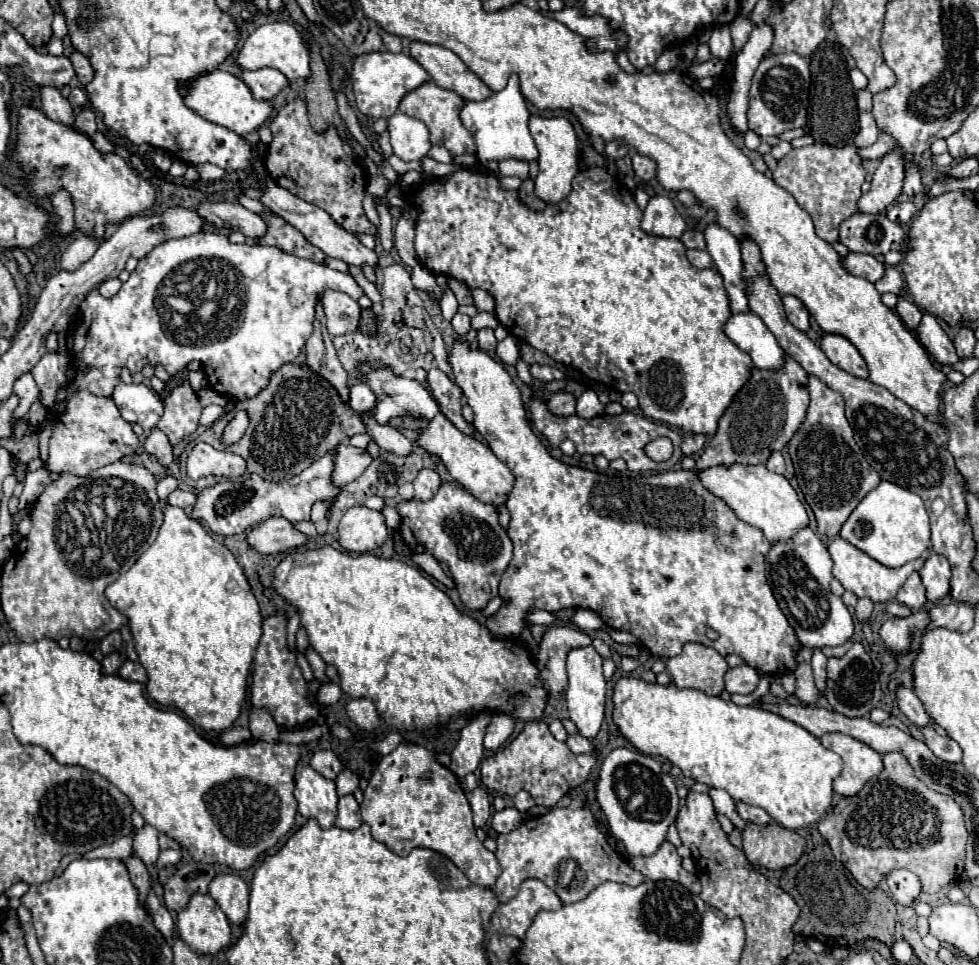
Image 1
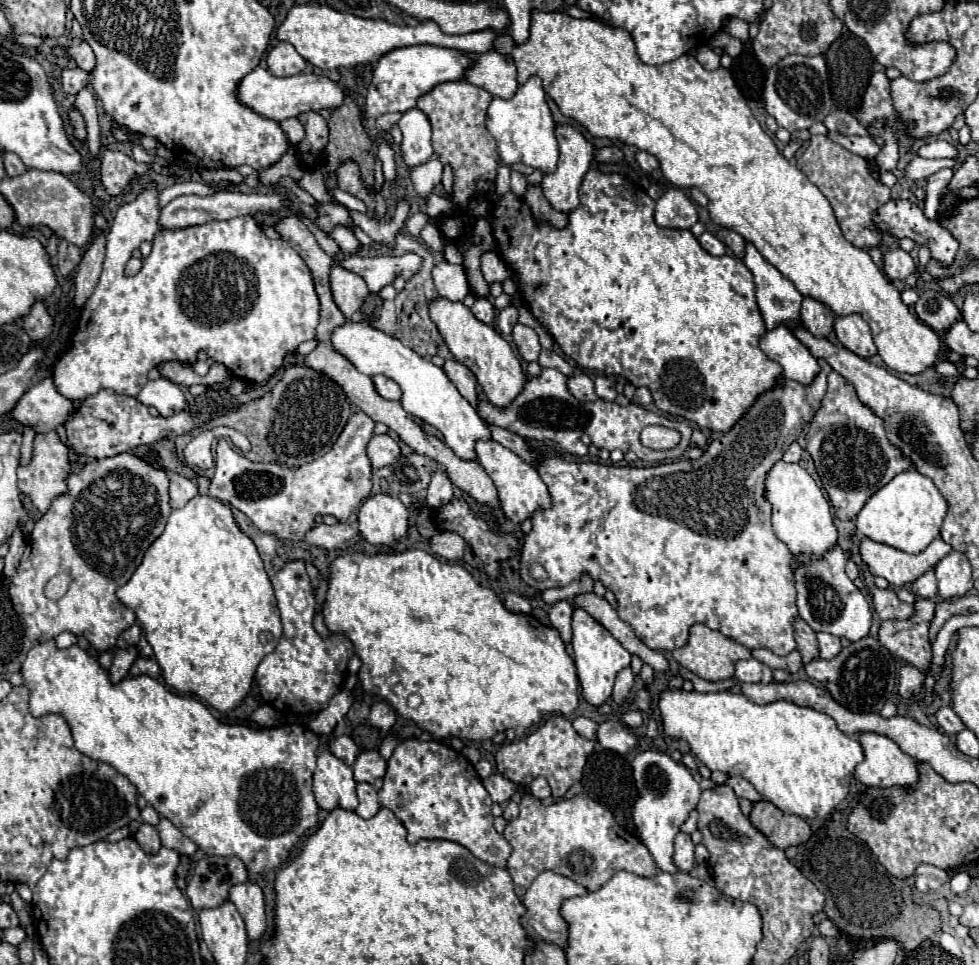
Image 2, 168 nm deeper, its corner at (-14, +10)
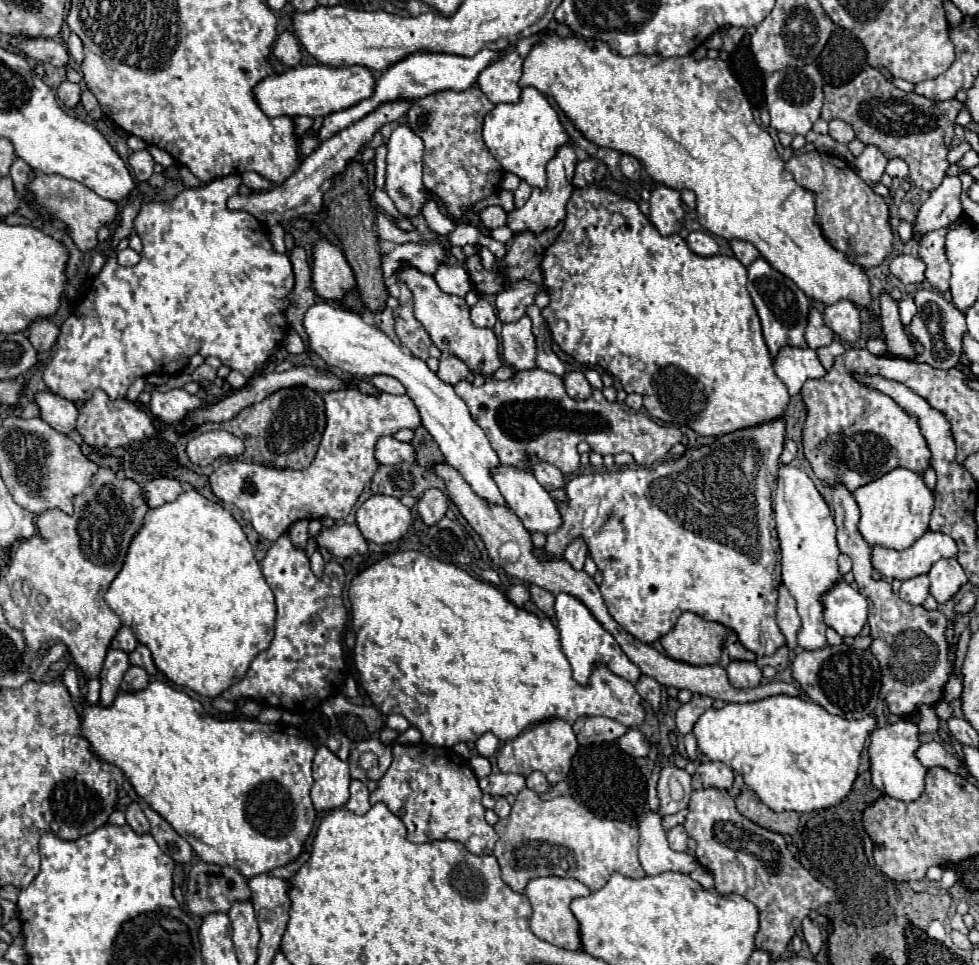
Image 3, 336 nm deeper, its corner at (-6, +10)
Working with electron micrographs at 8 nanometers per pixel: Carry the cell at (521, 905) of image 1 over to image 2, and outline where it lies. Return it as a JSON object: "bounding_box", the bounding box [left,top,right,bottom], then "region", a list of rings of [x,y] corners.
{"bounding_box":[521,871,587,949],"region":[[[543,871],[533,883],[531,887],[527,889],[527,893],[523,895],[523,905],[527,907],[527,915],[521,919],[525,931],[537,939],[537,941],[543,941],[543,943],[551,943],[551,945],[557,945],[561,949],[567,947],[567,923],[565,919],[561,917],[561,905],[565,899],[569,897],[577,897],[577,895],[587,895],[587,889],[579,883],[575,883],[573,879],[569,877],[563,877],[563,875],[557,875],[553,871]]]}

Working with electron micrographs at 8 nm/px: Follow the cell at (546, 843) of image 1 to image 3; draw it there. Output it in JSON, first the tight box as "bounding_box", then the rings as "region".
{"bounding_box":[493,789,645,893],"region":[[[531,789],[519,791],[511,815],[497,821],[495,833],[499,841],[493,855],[499,861],[501,877],[517,893],[525,891],[529,879],[547,875],[573,877],[591,891],[599,891],[613,871],[625,877],[645,877],[637,859],[637,829],[623,821],[599,819],[569,795],[543,801]]]}

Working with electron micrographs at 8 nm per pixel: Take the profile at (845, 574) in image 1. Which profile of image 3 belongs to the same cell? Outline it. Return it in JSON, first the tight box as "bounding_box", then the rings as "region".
{"bounding_box":[871,531,957,579],"region":[[[927,531],[905,551],[893,551],[881,545],[871,547],[873,567],[885,579],[911,579],[927,573],[941,557],[955,557],[957,545],[949,535]]]}

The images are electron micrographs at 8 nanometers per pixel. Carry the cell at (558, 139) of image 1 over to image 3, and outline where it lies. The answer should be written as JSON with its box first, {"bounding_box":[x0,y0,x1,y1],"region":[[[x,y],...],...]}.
{"bounding_box":[507,145,577,233],"region":[[[561,145],[555,153],[555,157],[547,163],[547,187],[545,189],[533,189],[529,201],[525,203],[525,207],[515,209],[513,213],[509,213],[507,225],[513,233],[523,231],[523,227],[527,227],[529,231],[543,231],[543,227],[555,227],[559,221],[565,219],[565,205],[573,193],[573,175],[575,175],[575,165],[577,165],[577,155],[573,145]]]}

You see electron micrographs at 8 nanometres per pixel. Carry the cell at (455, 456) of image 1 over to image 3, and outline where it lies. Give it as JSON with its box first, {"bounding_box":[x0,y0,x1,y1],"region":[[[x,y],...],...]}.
{"bounding_box":[491,465,561,533],"region":[[[497,465],[491,469],[491,477],[497,483],[501,495],[505,497],[507,505],[513,509],[513,513],[521,519],[525,529],[529,531],[541,531],[541,533],[551,533],[561,525],[561,515],[557,511],[557,505],[549,491],[525,469],[513,467],[513,465]]]}

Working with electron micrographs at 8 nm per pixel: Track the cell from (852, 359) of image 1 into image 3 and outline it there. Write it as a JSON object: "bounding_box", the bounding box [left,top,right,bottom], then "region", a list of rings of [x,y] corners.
{"bounding_box":[823,301,861,345],"region":[[[839,301],[835,305],[825,307],[823,313],[825,325],[833,329],[833,333],[851,345],[855,345],[861,337],[861,319],[859,319],[859,309],[851,301]]]}

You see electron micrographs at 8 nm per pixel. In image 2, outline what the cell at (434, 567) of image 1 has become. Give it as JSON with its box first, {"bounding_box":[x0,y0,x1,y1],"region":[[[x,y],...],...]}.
{"bounding_box":[431,531,467,561],"region":[[[439,531],[431,539],[431,551],[447,561],[461,561],[465,549],[467,549],[465,539],[461,535],[455,535],[453,531]]]}

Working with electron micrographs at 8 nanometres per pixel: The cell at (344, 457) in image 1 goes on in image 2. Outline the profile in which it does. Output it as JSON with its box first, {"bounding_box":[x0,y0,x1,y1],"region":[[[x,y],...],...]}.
{"bounding_box":[367,435,401,469],"region":[[[375,435],[367,445],[367,455],[373,469],[379,469],[395,463],[395,459],[399,459],[401,455],[401,449],[389,435]]]}

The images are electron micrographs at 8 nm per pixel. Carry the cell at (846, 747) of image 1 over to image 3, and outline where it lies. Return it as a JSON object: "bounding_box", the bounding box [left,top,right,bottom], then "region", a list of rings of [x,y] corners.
{"bounding_box":[869,721,927,801],"region":[[[897,721],[889,727],[883,729],[875,729],[871,733],[871,743],[869,743],[869,773],[871,773],[871,781],[873,785],[899,801],[915,801],[919,799],[919,795],[923,793],[923,779],[927,769],[917,761],[915,757],[915,749],[919,747],[919,739],[917,739],[917,725],[909,723],[909,721]]]}

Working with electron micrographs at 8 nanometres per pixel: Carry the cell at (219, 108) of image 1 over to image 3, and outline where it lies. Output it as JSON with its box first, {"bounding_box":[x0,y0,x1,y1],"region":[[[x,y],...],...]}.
{"bounding_box":[253,65,375,117],"region":[[[307,65],[293,67],[285,73],[273,73],[263,77],[255,87],[253,95],[257,105],[267,117],[325,117],[329,113],[347,109],[367,97],[371,97],[375,85],[375,77],[367,67],[327,67],[327,65]]]}

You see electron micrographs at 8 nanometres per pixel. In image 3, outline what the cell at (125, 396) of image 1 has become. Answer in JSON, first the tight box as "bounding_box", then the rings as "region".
{"bounding_box":[149,389,203,425],"region":[[[171,389],[171,391],[151,391],[151,403],[149,411],[153,417],[159,419],[159,423],[175,425],[179,423],[187,411],[203,405],[203,401],[197,395],[189,395],[185,389]]]}

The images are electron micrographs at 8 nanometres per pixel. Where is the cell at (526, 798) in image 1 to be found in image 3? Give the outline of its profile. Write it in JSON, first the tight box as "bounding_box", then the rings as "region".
{"bounding_box":[527,771,549,795],"region":[[[535,771],[535,773],[531,773],[531,775],[527,777],[527,787],[529,787],[531,791],[535,791],[537,795],[543,795],[543,793],[549,791],[549,783],[547,783],[545,775],[539,773],[539,771]]]}

